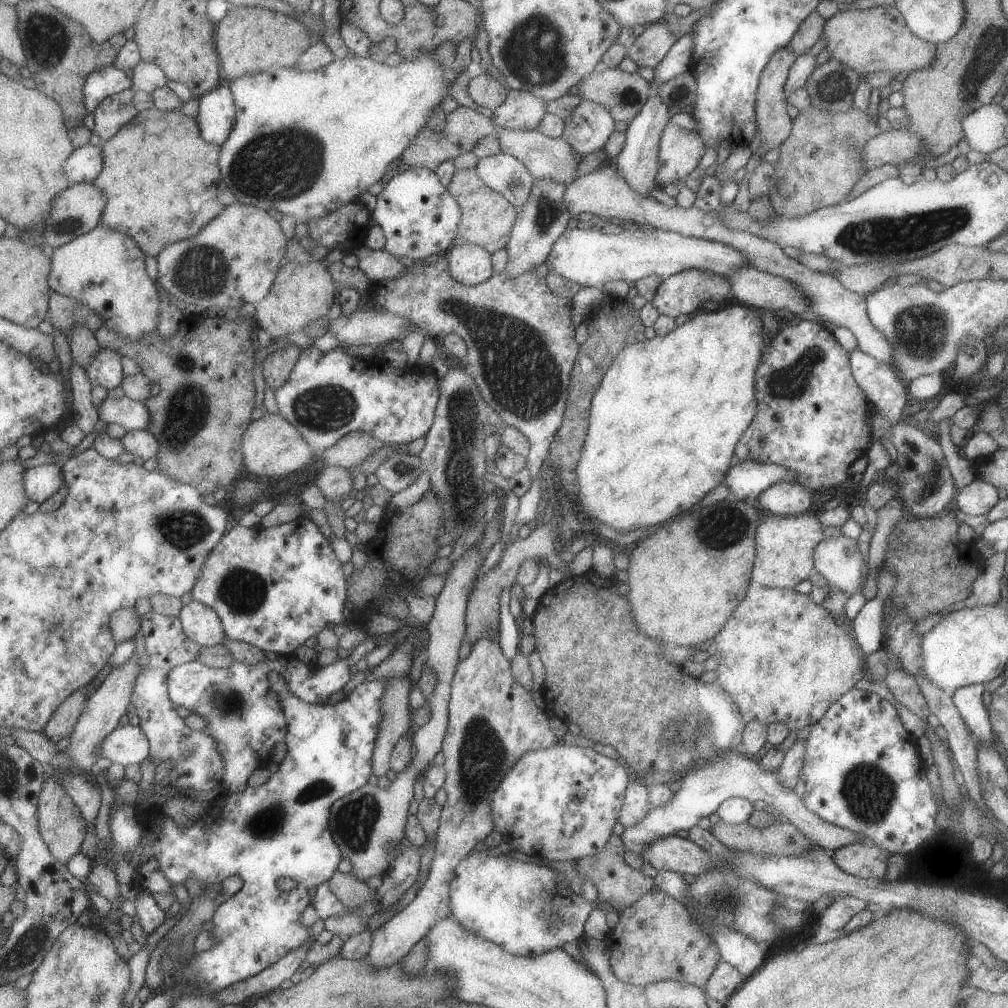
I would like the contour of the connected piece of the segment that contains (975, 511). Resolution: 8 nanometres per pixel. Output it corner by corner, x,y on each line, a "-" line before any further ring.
974,479
954,496
954,508
964,515
986,515
999,500
997,489
985,479

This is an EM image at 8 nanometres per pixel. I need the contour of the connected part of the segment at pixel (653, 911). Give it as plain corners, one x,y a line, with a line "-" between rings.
649,890
631,906
622,908
618,922
610,929
608,941
608,963
610,969
623,984
645,986
657,981
677,981
704,988
716,964
721,960
713,940
705,935
692,919
688,910
662,890

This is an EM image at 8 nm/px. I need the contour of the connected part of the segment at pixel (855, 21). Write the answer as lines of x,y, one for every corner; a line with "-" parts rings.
893,6
837,11
822,25
819,38
825,39
824,49
831,59
853,69
858,75
885,71
897,76
923,68
934,57
934,44
913,34
902,14

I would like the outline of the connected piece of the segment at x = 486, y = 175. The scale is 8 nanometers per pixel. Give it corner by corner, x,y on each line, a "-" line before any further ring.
503,152
477,159
477,176
491,189
519,208
527,199
534,178
527,167

